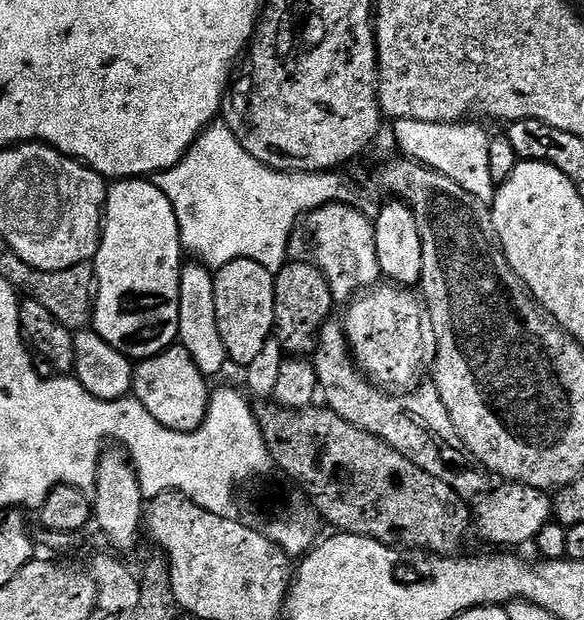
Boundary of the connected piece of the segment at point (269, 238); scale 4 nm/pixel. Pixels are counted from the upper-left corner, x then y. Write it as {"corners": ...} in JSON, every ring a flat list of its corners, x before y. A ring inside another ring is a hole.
{"corners":[[213,124,200,134,198,140,177,165,154,175,153,181,173,204,179,239,184,249,188,253,193,252,202,265,216,270,233,260,253,259,276,274,288,261,288,242,304,214,327,206,331,202,345,203,366,214,378,207,381,199,369,187,339,174,342,173,319,171,311,174,303,171,269,169,249,152,245,152,245,148,241,148,239,138,232,132,230,126]]}

